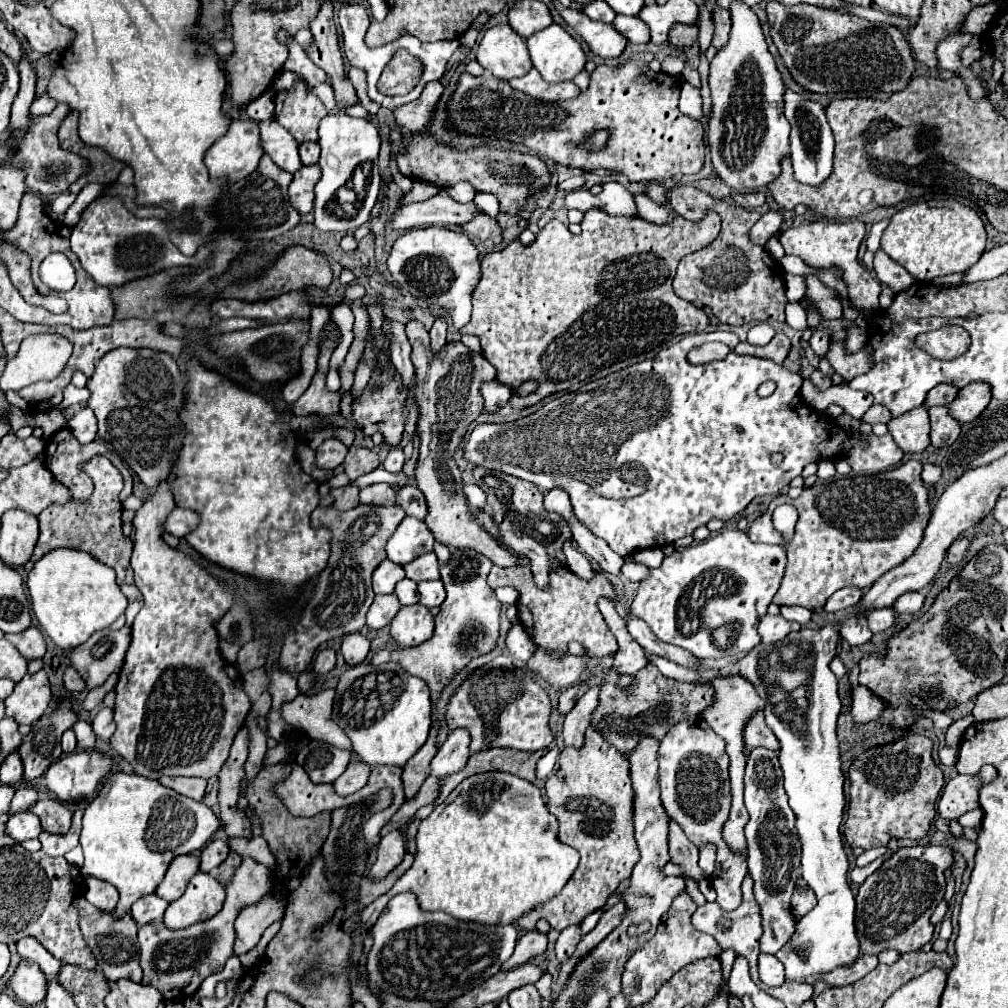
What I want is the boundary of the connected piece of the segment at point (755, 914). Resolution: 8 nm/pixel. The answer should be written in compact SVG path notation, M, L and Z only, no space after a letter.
M746 875L744 883L742 883L742 897L744 897L742 905L730 913L722 911L714 903L706 903L704 907L698 907L696 913L692 915L692 925L702 933L712 935L720 943L722 949L734 949L738 955L746 957L750 963L750 977L756 983L762 983L758 977L758 953L760 953L758 947L760 947L760 937L762 937L762 919L760 919L760 907L752 893L752 877L750 875Z

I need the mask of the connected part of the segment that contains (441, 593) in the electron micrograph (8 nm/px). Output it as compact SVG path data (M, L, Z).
M420 581L418 583L418 593L420 593L420 603L428 609L440 607L446 599L446 591L442 581Z

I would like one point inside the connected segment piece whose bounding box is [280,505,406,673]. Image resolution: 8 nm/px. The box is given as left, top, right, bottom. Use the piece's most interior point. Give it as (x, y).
(343, 593)

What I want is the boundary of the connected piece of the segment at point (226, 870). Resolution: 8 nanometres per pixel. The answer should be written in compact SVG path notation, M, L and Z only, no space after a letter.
M230 851L228 859L220 865L220 883L224 887L230 883L230 879L232 879L232 875L234 875L234 871L236 871L238 865L240 865L240 855L236 855L234 851Z

